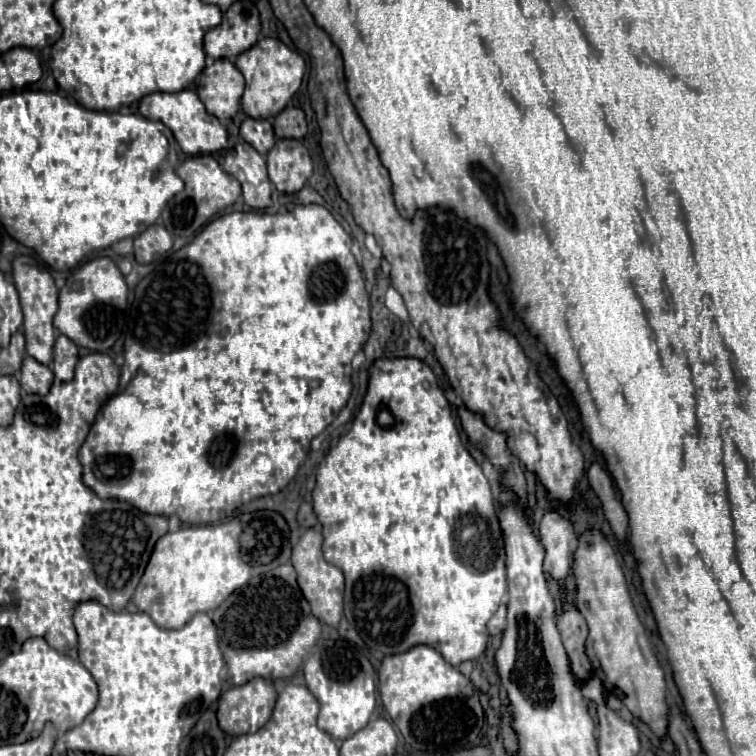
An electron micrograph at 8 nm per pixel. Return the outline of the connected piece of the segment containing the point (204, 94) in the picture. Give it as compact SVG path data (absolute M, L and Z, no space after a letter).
M216 59L200 73L196 91L208 113L216 115L218 119L232 119L240 109L244 77L230 59Z

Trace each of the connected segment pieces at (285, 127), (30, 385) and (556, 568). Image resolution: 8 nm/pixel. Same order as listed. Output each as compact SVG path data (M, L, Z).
M286 107L276 119L274 119L274 131L276 137L292 137L302 139L306 135L306 119L304 111L296 107Z
M30 355L24 357L22 371L20 371L20 385L26 393L36 393L36 395L48 393L48 389L52 385L52 379L54 379L54 375L52 375L50 367L38 363Z
M548 513L540 521L540 543L544 545L544 571L554 581L564 581L570 569L570 545L574 541L574 531L568 519L558 513Z

